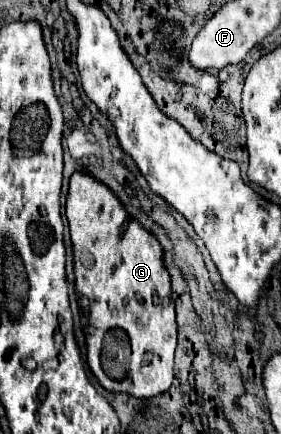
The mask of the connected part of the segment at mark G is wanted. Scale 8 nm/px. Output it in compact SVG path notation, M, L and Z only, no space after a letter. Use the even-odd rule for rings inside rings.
M77 171L73 173L71 177L71 183L69 183L69 195L67 195L67 219L69 219L69 229L71 229L71 241L73 241L73 251L75 251L75 289L77 293L81 293L83 297L91 299L91 307L89 307L89 315L91 315L91 327L89 327L89 335L87 335L87 361L89 361L89 367L93 371L93 375L99 379L99 383L109 389L109 391L123 391L123 393L129 393L133 397L155 397L163 391L167 391L173 383L173 353L175 353L175 347L177 347L177 321L175 321L175 303L171 301L171 275L165 267L165 261L163 261L163 247L161 243L157 241L157 237L147 231L139 221L131 219L125 205L121 203L121 199L105 185L101 183L99 179L95 179L91 173L85 173L85 171ZM153 291L159 293L159 301L153 303Z

